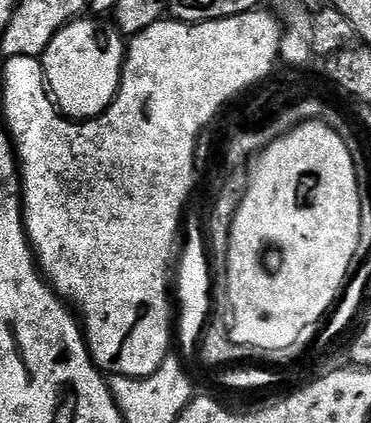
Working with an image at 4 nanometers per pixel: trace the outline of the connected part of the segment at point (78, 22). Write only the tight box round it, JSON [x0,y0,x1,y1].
[42,17,126,120]

